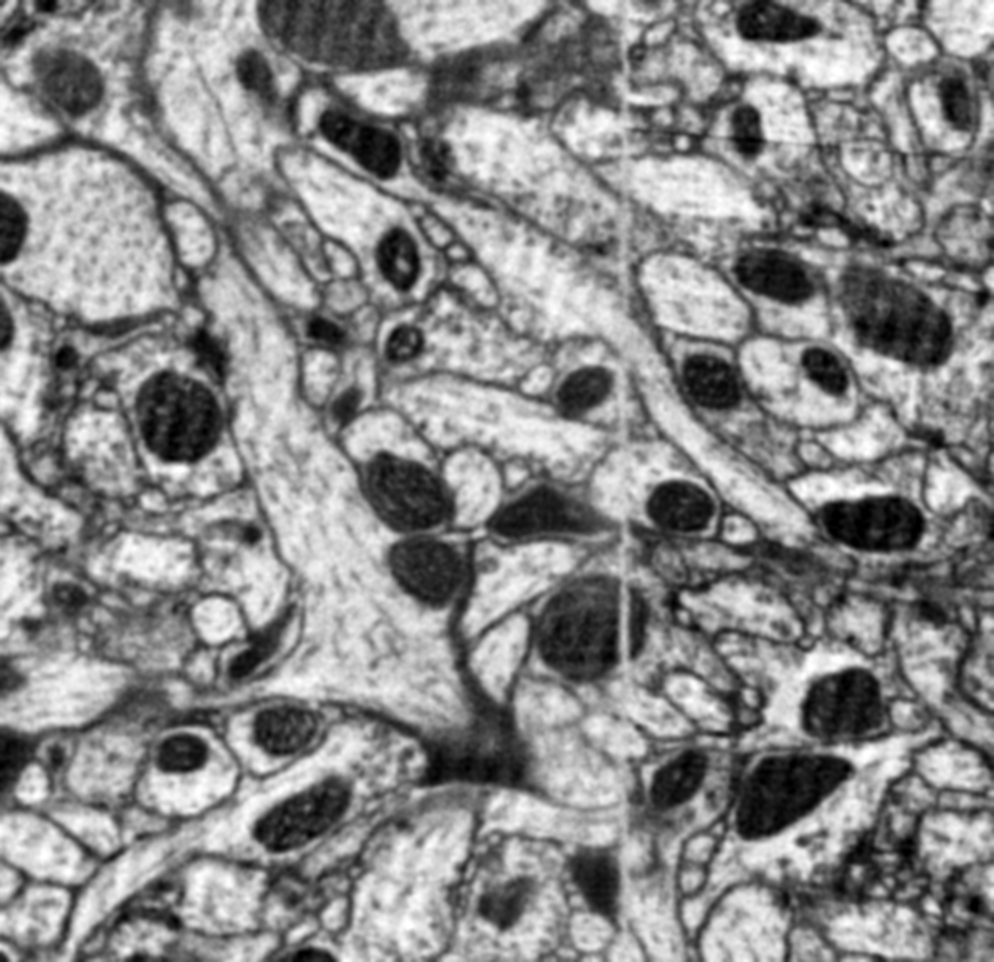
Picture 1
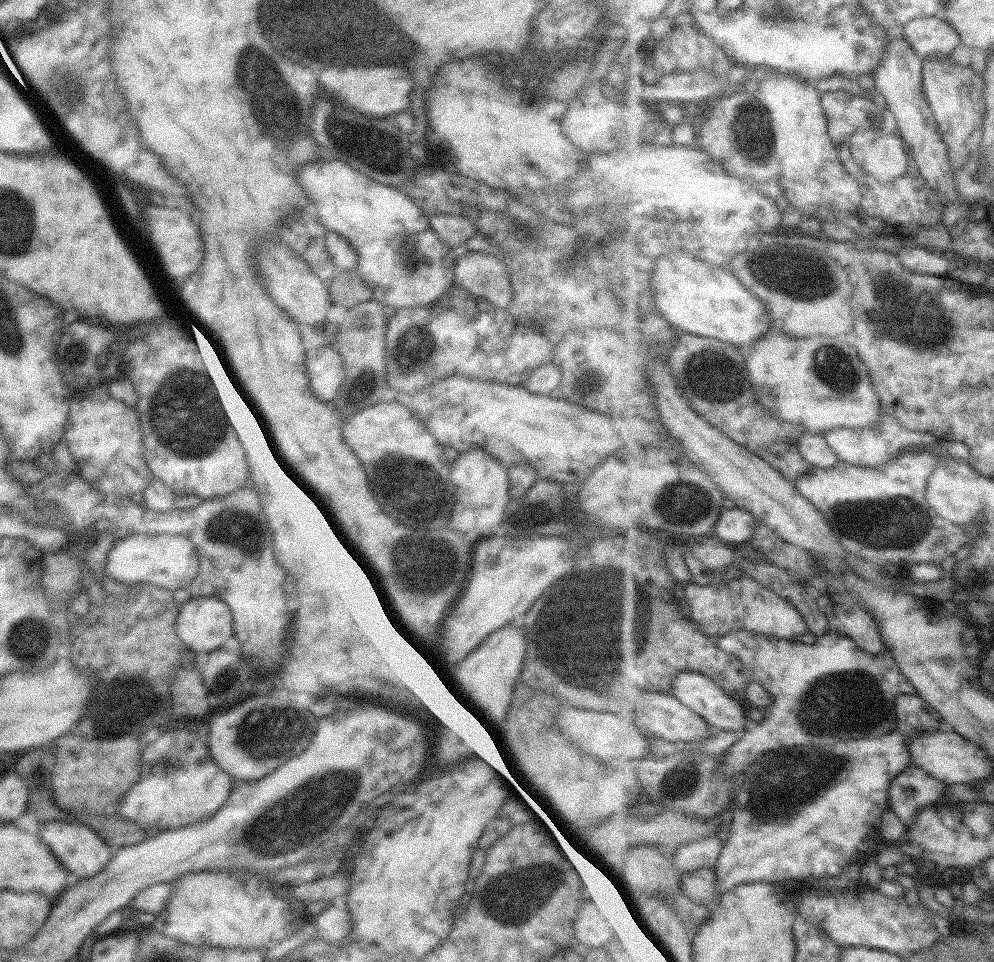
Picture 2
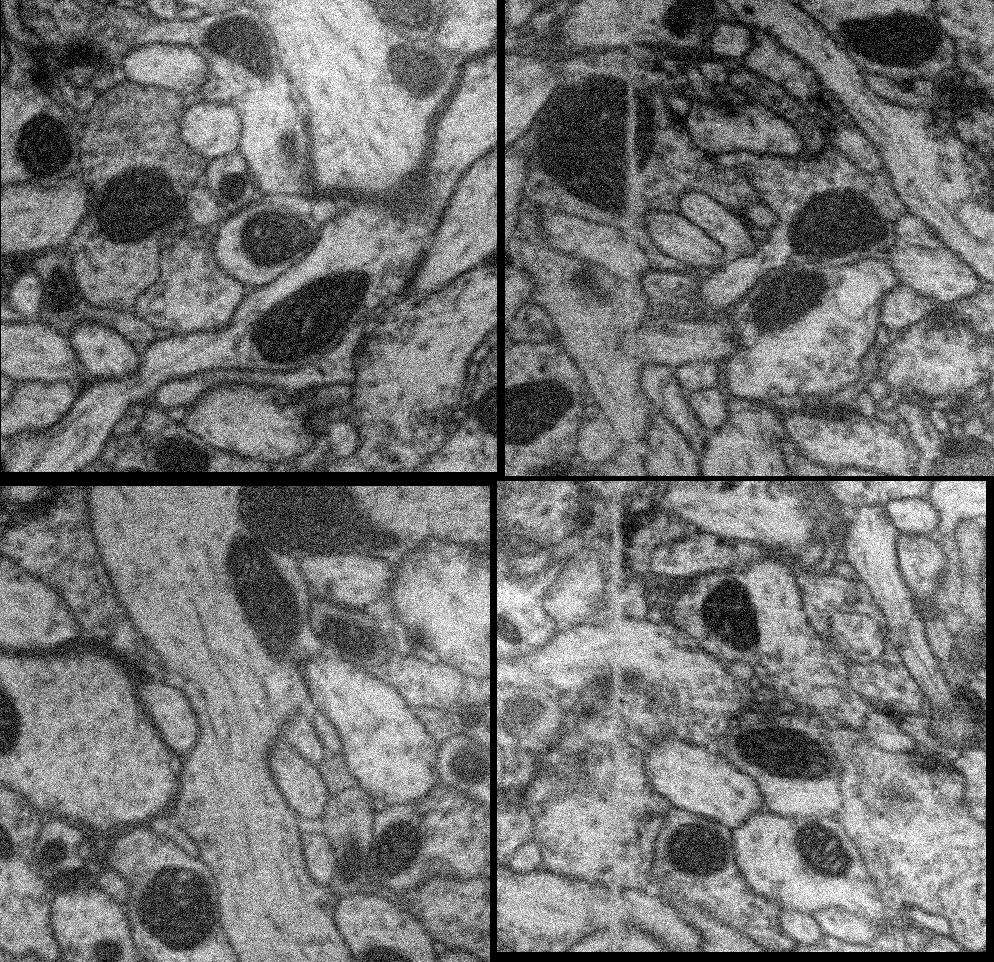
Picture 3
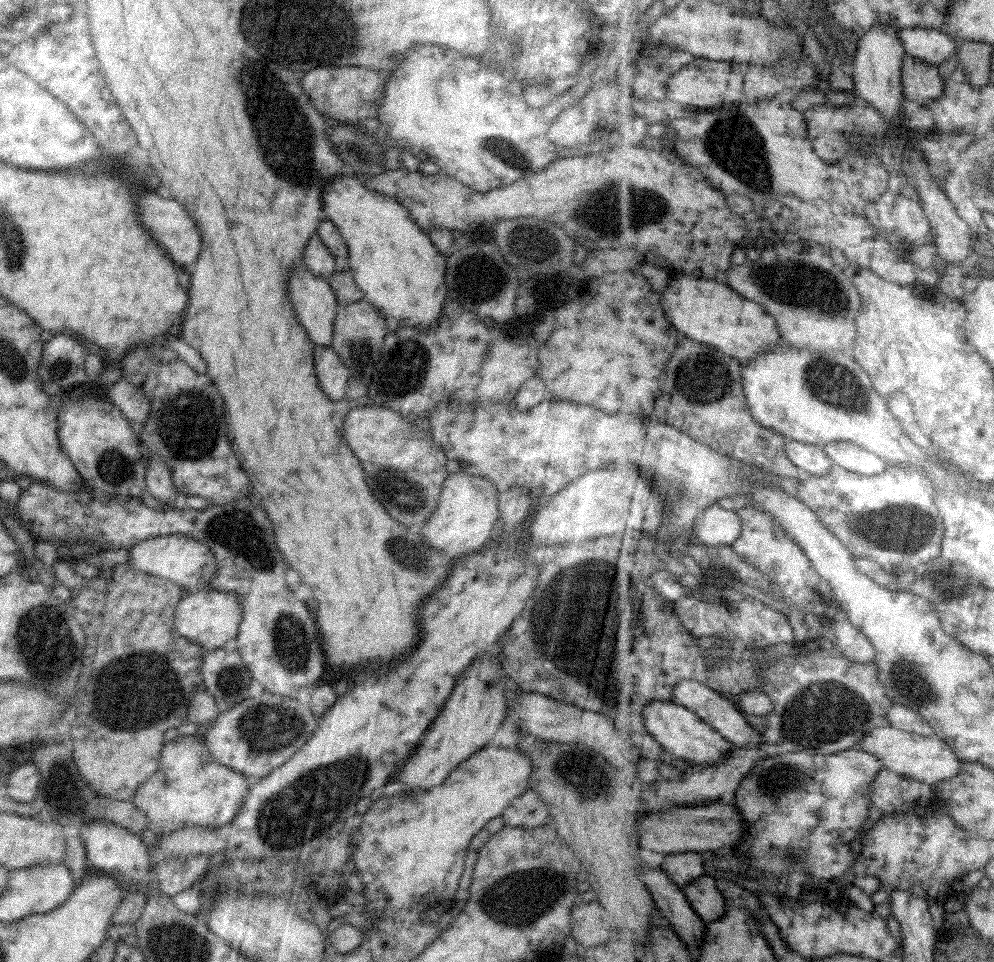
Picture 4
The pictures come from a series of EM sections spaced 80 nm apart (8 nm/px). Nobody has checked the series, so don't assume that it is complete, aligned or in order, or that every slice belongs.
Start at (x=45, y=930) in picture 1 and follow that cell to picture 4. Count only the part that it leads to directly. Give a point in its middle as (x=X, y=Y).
(x=40, y=889)

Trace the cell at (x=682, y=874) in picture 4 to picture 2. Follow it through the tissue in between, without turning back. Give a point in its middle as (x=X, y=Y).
(x=700, y=854)

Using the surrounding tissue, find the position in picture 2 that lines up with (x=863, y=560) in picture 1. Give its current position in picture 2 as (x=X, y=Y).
(x=866, y=558)

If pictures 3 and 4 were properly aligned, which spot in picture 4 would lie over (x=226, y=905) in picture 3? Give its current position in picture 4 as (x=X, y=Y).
(x=234, y=419)

